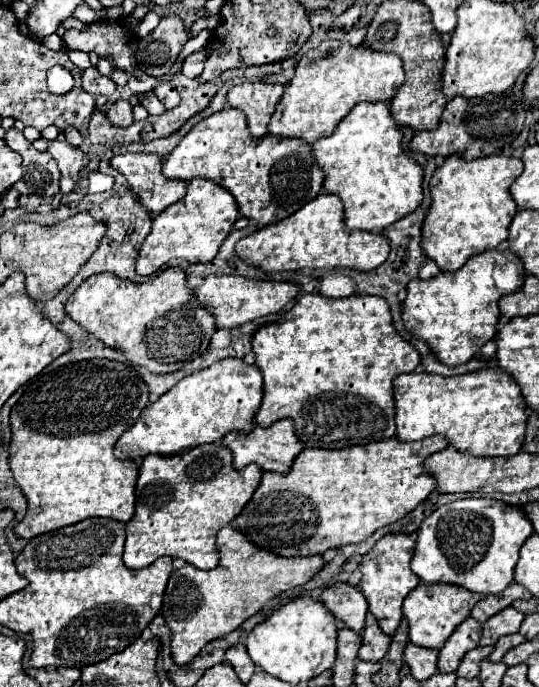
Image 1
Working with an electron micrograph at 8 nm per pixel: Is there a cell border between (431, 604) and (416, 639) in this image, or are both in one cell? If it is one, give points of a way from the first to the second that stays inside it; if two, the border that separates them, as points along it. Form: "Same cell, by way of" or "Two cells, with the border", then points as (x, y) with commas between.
Same cell, by way of (424, 621)

